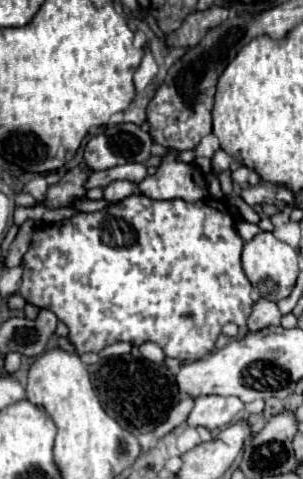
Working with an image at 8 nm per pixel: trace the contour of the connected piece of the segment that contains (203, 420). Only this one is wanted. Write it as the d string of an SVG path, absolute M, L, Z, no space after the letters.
M200 396L188 416L190 426L204 426L208 430L222 428L244 408L236 396Z

